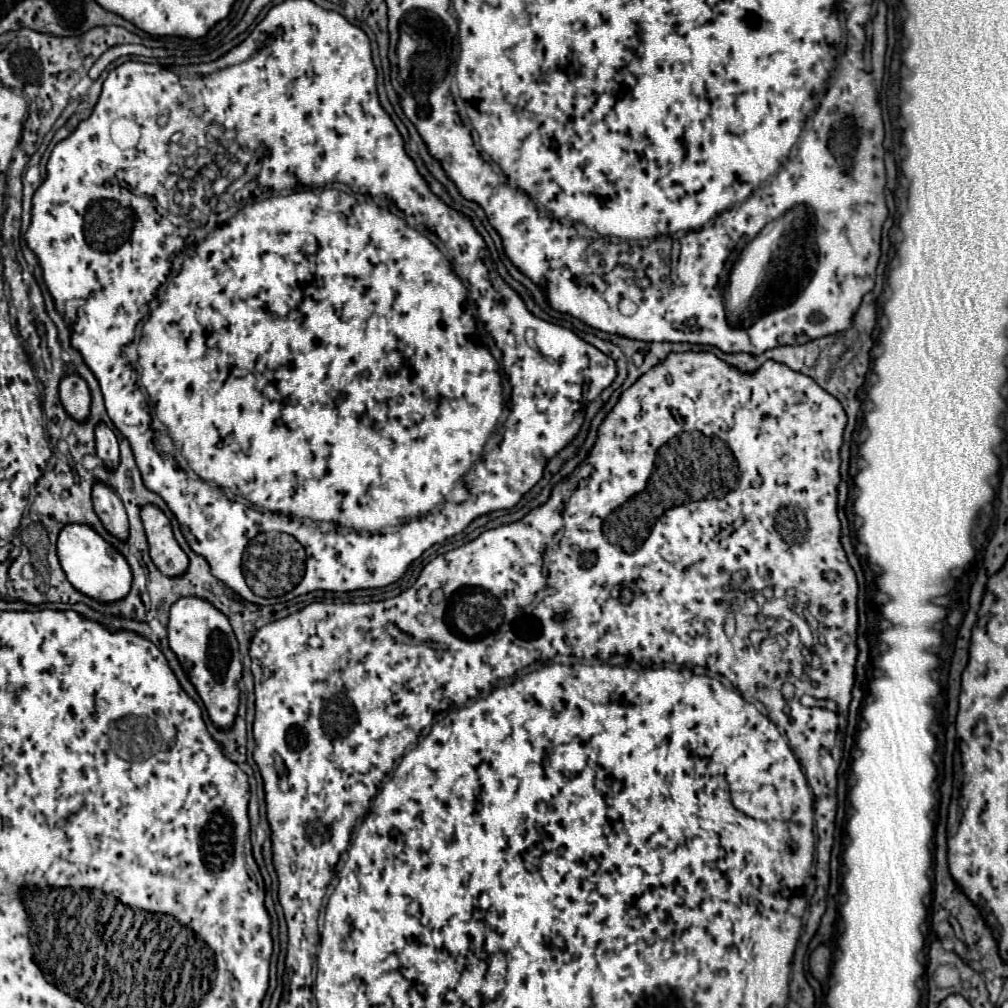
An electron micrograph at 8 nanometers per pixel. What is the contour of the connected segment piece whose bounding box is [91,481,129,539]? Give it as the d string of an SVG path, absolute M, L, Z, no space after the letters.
M95 481L93 485L93 507L95 513L99 515L99 519L103 521L105 529L109 533L113 533L119 539L125 539L129 533L127 529L127 513L123 509L121 499L117 497L115 489L109 487L103 481Z

